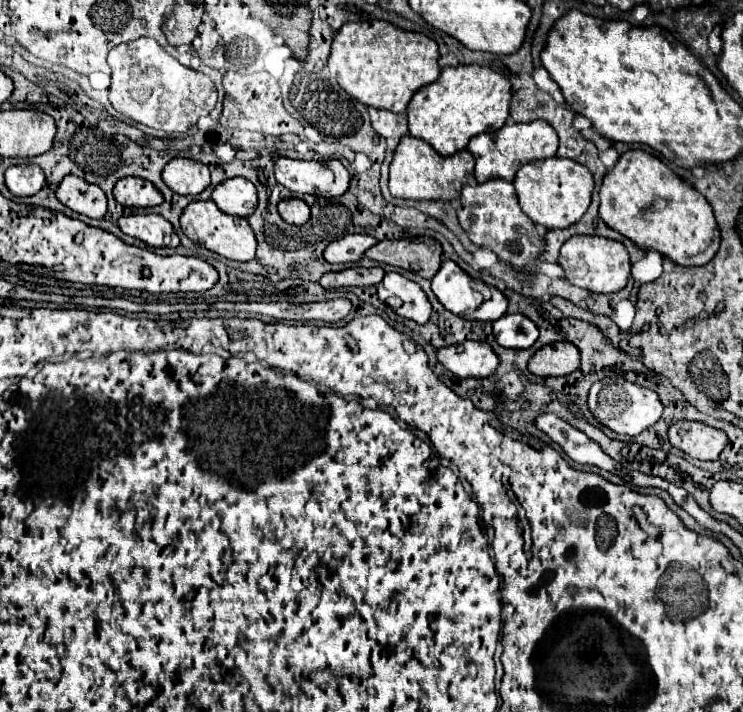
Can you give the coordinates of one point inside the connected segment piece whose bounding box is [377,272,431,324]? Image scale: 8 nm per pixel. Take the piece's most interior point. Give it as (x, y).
(414, 305)

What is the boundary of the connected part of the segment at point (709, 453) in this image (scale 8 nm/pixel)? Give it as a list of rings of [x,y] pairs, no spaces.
[[[681,420],[669,426],[669,442],[691,458],[717,460],[721,450],[727,446],[727,436],[707,424]]]

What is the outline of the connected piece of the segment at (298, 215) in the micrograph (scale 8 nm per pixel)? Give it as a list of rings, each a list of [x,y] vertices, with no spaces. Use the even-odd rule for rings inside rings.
[[[285,198],[279,202],[279,214],[281,218],[285,218],[289,224],[295,224],[295,226],[301,226],[309,220],[309,206],[299,200],[299,198]]]

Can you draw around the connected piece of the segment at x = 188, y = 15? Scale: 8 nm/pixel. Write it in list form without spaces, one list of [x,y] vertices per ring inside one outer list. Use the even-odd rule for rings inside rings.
[[[193,6],[185,8],[185,14],[173,14],[173,18],[177,20],[175,30],[167,32],[167,40],[173,46],[181,46],[181,44],[191,44],[193,38],[197,36],[197,26],[201,22],[203,14],[193,14]]]

